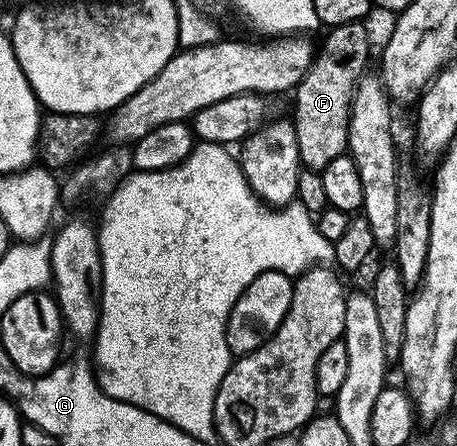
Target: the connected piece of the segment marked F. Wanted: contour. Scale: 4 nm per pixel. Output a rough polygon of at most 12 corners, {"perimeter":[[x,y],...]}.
{"perimeter":[[363,23],[337,24],[294,89],[300,163],[348,151],[368,64]]}

